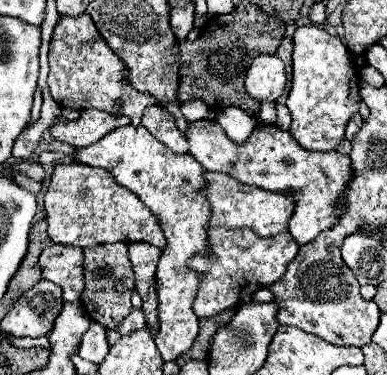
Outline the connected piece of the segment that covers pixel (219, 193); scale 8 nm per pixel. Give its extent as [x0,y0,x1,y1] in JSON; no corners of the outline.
[200,172,296,238]

